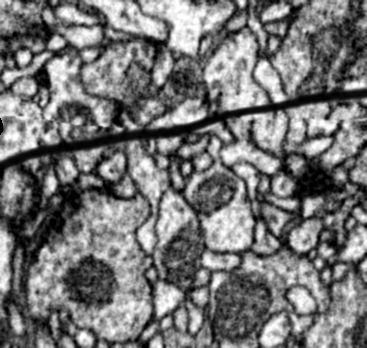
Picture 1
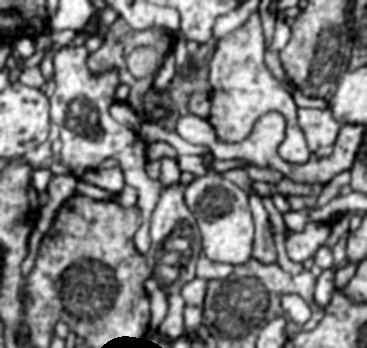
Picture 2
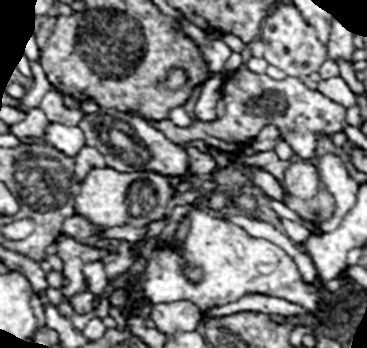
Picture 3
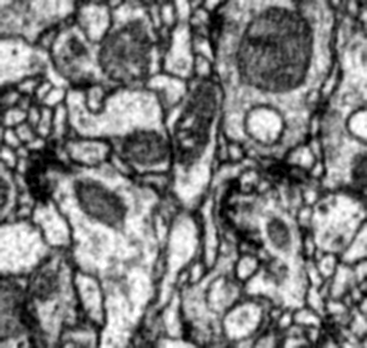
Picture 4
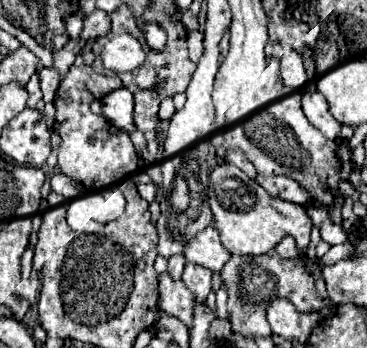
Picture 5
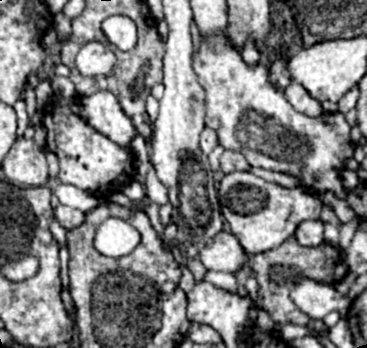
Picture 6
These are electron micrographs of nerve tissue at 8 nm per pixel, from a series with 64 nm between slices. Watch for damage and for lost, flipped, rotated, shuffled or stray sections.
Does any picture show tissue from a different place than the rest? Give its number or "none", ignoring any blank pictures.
none

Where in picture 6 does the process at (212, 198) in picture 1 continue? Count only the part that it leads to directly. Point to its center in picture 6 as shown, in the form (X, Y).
(261, 215)

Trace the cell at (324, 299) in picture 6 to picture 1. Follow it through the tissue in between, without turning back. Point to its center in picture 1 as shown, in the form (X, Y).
(274, 334)

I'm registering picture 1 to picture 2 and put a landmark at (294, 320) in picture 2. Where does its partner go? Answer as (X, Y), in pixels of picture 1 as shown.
(300, 312)

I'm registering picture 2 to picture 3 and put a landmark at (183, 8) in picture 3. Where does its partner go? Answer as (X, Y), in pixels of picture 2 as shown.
(29, 236)

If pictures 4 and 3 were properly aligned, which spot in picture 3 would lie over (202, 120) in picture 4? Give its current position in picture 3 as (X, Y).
(131, 138)

